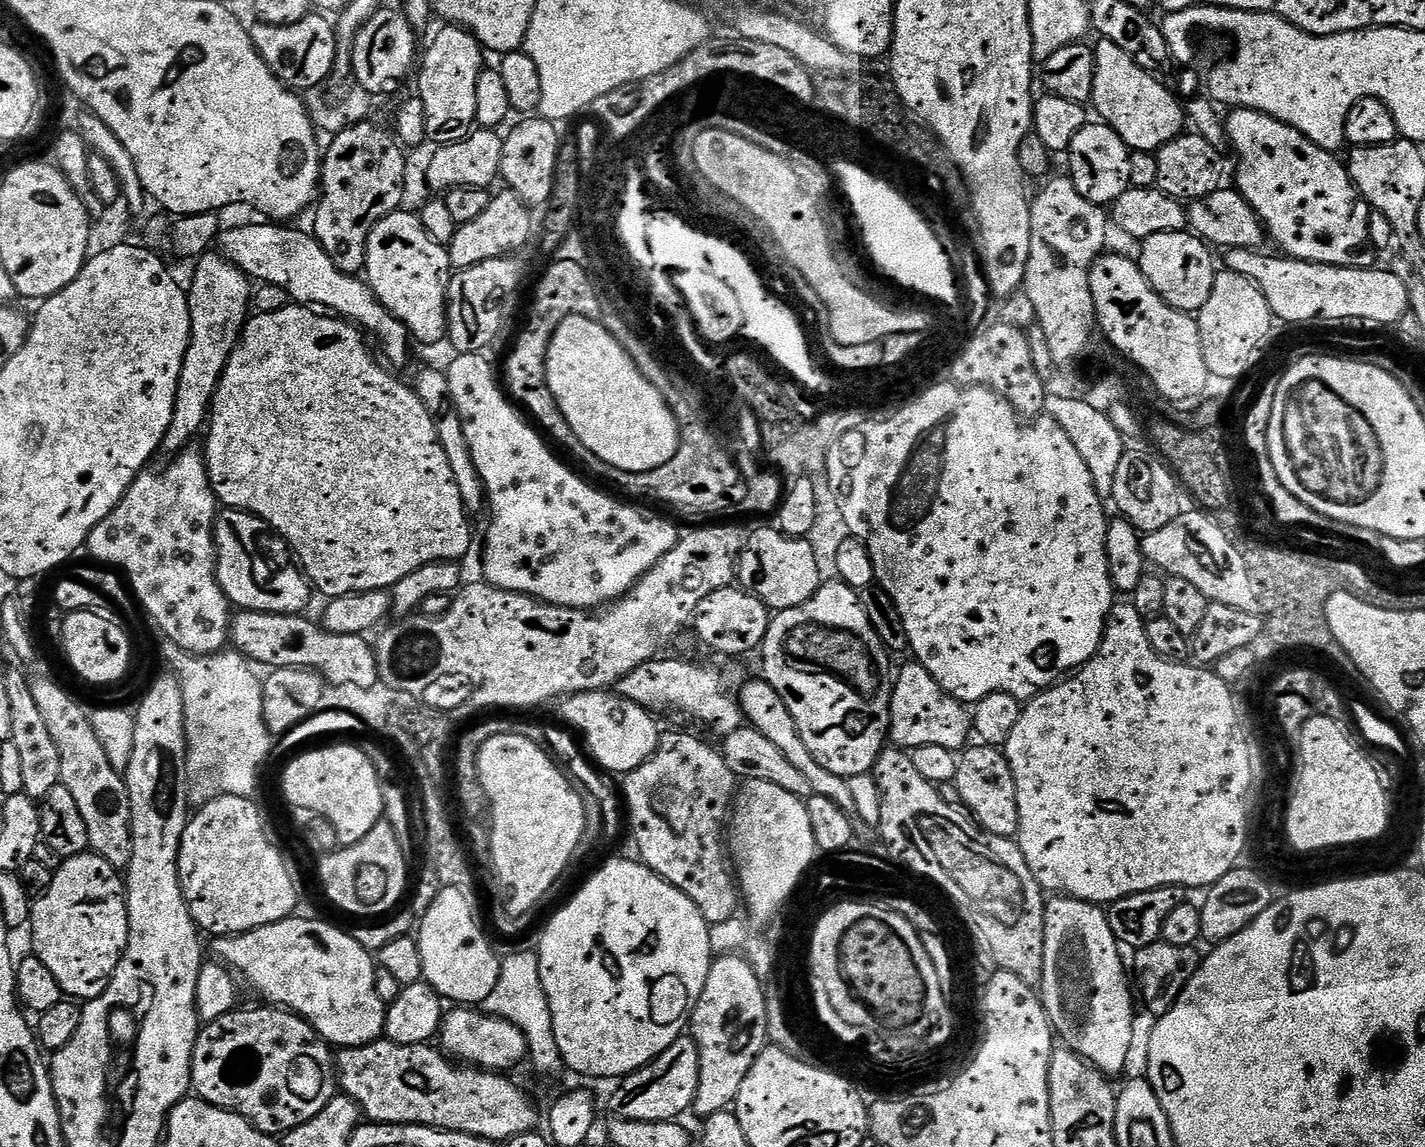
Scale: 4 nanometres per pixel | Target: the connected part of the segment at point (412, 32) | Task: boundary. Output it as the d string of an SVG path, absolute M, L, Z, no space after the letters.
M385 6L380 11L374 14L374 18L370 18L370 22L360 31L360 35L356 37L356 44L352 47L352 74L351 79L362 89L369 92L374 98L380 98L380 96L388 96L391 92L396 92L400 88L400 83L407 78L408 75L413 75L414 69L418 64L418 52L416 56L416 36L418 36L417 29L412 27L412 23L404 16L403 11L399 7L391 8L391 6Z

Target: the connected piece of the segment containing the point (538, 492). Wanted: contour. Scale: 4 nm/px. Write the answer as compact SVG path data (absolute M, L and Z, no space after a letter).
M462 352L453 355L453 360L446 365L450 391L454 394L454 406L458 406L458 418L462 418L466 430L466 443L470 446L470 458L474 458L474 470L478 470L478 478L484 483L487 511L492 511L492 521L488 524L488 533L484 536L484 576L487 583L495 588L501 588L507 592L517 592L523 596L533 596L535 600L541 600L544 604L557 604L563 608L582 608L585 610L600 610L605 606L620 600L631 590L636 583L645 576L663 556L674 550L678 539L678 531L668 520L660 516L647 516L636 508L631 508L623 499L615 500L596 488L591 488L580 476L575 476L554 453L548 449L549 441L523 415L519 416L517 405L506 395L498 372L492 369L492 364L487 360L487 355L478 352Z

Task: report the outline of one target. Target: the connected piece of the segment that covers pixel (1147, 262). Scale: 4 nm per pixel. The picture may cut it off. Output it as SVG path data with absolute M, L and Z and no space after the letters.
M1191 231L1154 234L1139 245L1138 263L1150 286L1171 308L1189 314L1199 313L1214 290L1218 265L1212 261L1213 249Z

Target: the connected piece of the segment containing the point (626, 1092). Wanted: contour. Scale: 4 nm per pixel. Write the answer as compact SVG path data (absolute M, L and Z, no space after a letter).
M691 1035L679 1036L660 1056L649 1064L623 1077L619 1081L620 1089L612 1096L612 1108L617 1117L634 1122L679 1121L684 1111L696 1103L700 1085L700 1054L696 1041Z

